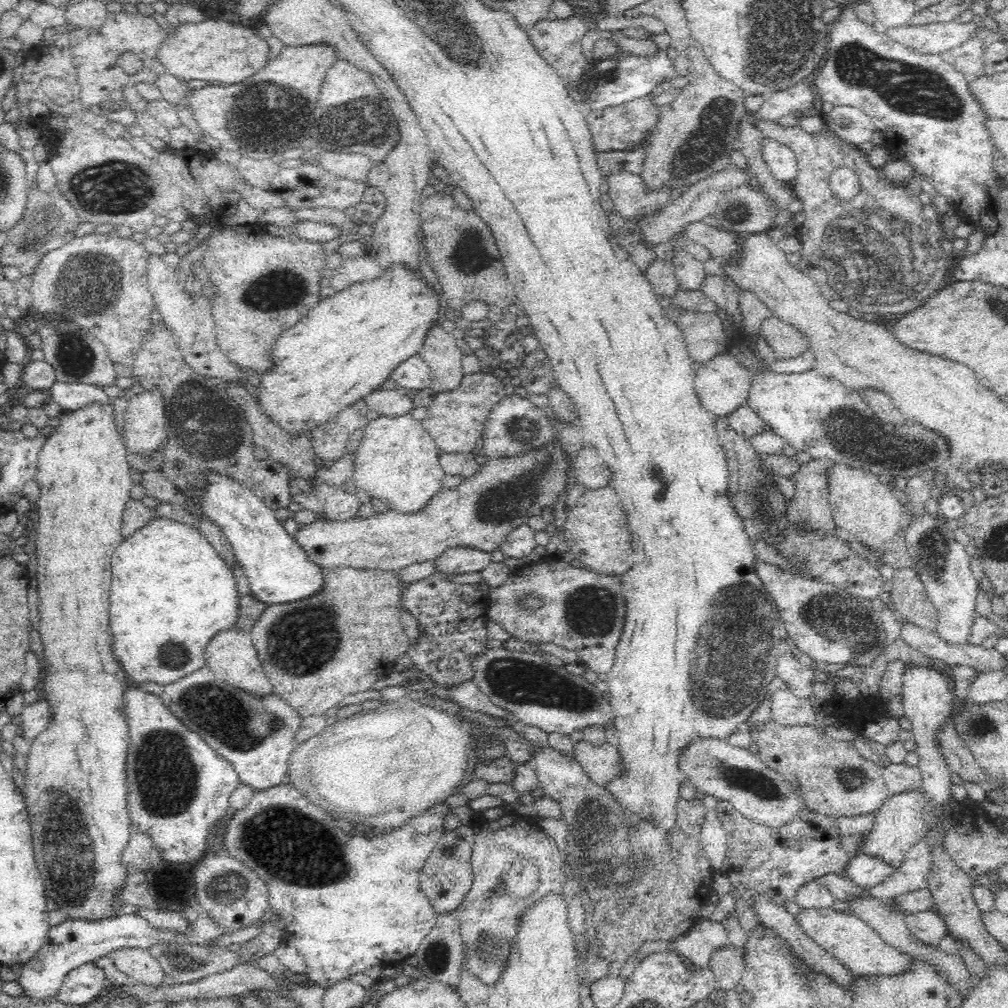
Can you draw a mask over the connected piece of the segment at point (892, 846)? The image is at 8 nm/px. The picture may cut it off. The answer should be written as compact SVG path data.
M921 789L909 790L889 796L877 811L876 822L861 838L859 854L880 858L896 870L912 844L924 837L926 833L925 814L928 812L928 798Z

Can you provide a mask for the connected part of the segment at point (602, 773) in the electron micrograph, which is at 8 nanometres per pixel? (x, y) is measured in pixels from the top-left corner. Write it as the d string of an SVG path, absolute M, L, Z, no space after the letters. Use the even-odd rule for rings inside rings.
M586 740L575 742L573 758L580 764L585 773L600 786L619 775L621 756L616 746L605 743L602 746L593 746Z

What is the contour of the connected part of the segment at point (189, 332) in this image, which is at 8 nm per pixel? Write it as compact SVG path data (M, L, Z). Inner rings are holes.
M152 255L148 260L146 279L148 279L148 291L152 293L154 309L161 314L163 318L161 322L177 337L178 348L181 350L186 364L202 376L236 381L241 385L242 368L234 364L219 349L215 335L214 317L210 312L208 299L202 295L188 297L184 292L184 283L178 282L177 273L156 255Z

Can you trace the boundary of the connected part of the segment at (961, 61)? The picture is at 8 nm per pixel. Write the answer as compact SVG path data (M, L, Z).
M982 25L977 35L970 37L963 45L952 50L943 52L941 57L949 62L958 72L962 74L974 74L981 77L982 74L982 54L984 50L1000 38L998 32Z

